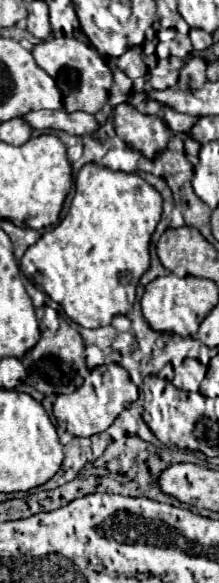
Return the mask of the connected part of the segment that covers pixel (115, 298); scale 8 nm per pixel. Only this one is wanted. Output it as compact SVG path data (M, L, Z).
M84 165L76 177L76 195L68 215L60 225L48 230L20 259L20 269L52 301L62 305L64 313L80 327L98 329L112 321L114 315L128 315L134 305L136 285L150 267L150 237L162 215L162 197L136 173L112 171L100 165Z

